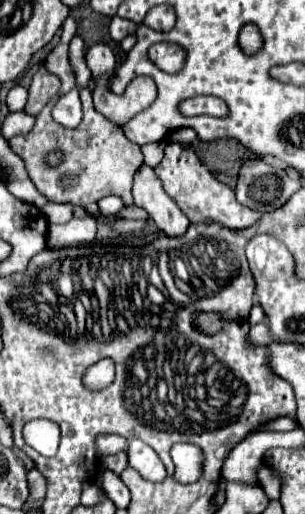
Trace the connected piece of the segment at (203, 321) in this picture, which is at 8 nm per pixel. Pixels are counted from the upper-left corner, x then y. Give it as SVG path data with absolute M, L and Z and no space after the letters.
M197 314L195 322L203 334L215 334L221 330L221 316L219 314Z

